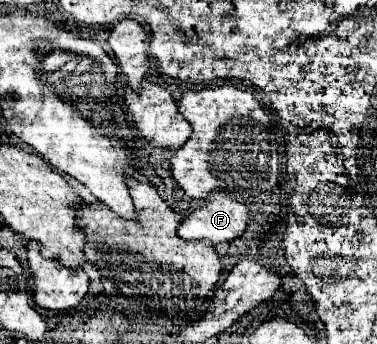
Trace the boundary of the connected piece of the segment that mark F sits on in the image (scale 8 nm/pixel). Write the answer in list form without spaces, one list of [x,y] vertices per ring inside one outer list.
[[[212,193],[208,203],[192,211],[180,225],[178,235],[190,241],[208,241],[212,245],[232,241],[246,229],[248,207],[224,193]]]

